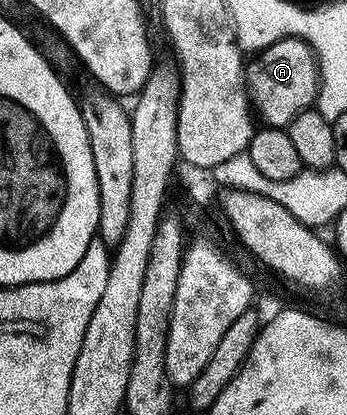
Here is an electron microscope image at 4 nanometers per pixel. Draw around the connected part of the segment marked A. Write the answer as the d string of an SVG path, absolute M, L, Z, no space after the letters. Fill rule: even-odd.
M286 37L246 62L247 96L264 126L286 129L298 113L312 108L319 95L319 62L311 44L302 37ZM263 120L263 121L261 121Z

